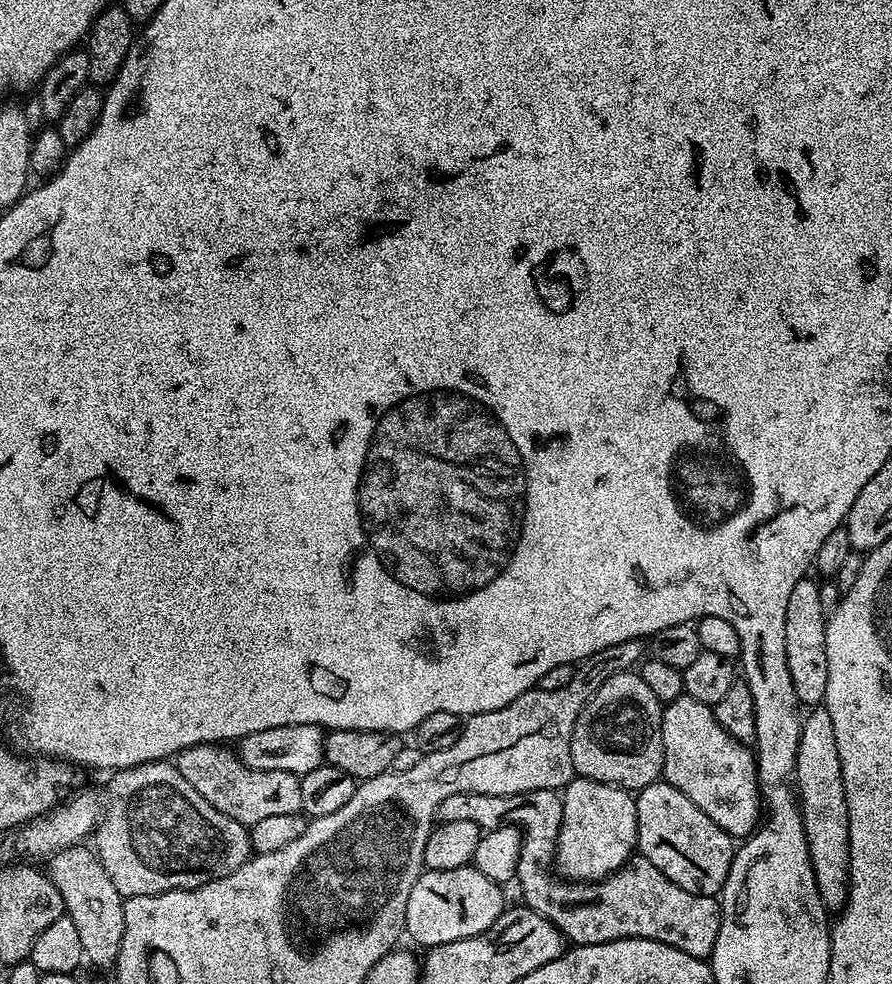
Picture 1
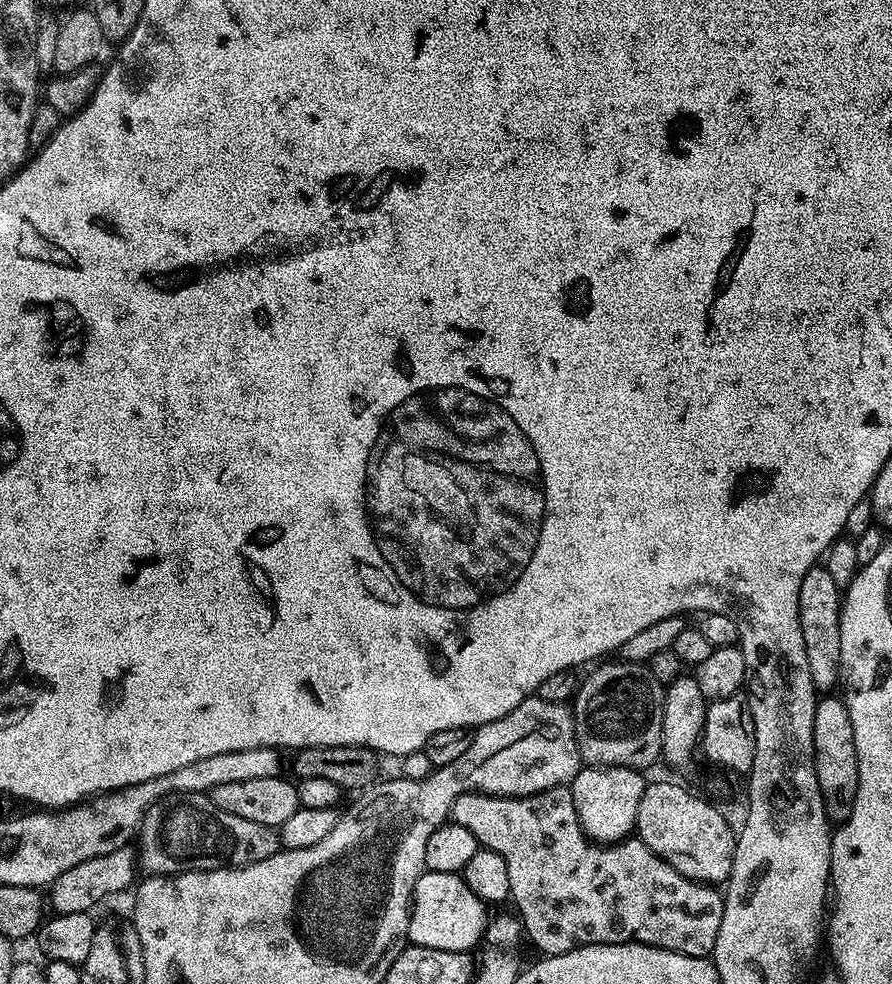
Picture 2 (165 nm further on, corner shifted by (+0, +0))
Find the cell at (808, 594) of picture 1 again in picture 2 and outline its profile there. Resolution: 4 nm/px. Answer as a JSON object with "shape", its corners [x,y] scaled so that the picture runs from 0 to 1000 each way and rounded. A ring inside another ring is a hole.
{"shape":[[[923,575],[906,578],[895,604],[895,624],[899,652],[904,652],[904,673],[908,673],[908,689],[916,700],[933,701],[942,683],[942,616],[944,600]]]}

